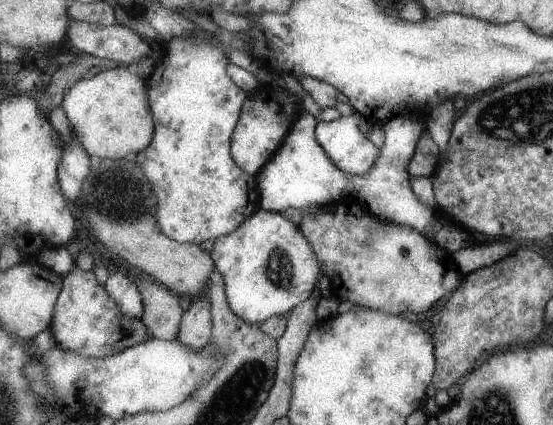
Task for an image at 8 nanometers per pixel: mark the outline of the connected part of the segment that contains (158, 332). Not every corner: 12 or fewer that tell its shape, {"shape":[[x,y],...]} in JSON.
{"shape":[[155,280],[137,281],[149,338],[173,341],[182,311]]}

